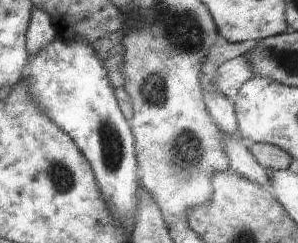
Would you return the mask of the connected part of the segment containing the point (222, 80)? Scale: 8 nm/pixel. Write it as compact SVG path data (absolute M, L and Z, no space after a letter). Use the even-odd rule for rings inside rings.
M243 55L226 61L218 67L218 89L228 99L236 99L238 91L254 76L251 66Z

